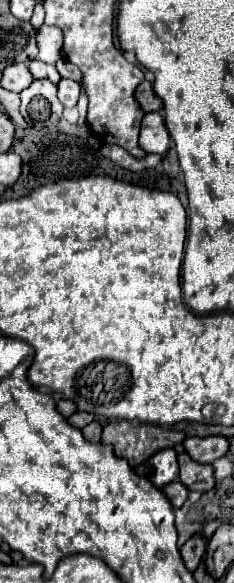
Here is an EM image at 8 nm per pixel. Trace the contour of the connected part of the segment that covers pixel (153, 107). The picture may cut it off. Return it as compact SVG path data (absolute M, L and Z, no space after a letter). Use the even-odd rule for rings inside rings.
M142 81L136 89L136 101L140 103L142 111L144 113L150 113L150 111L162 111L162 101L154 95L152 91L152 83L148 81Z

